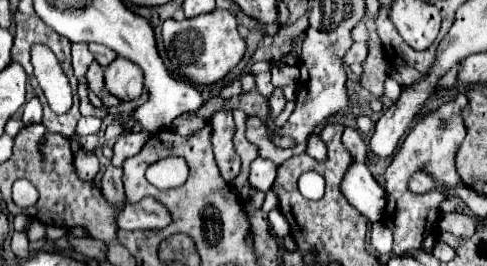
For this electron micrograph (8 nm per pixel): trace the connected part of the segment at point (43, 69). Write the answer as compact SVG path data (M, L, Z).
M41 44L31 46L31 64L49 108L55 114L65 114L71 106L71 88L57 58L53 58L53 52Z

